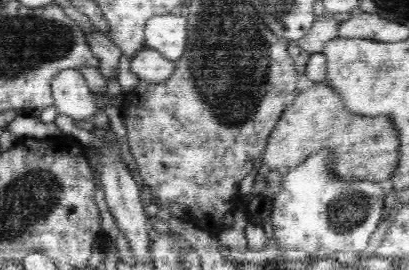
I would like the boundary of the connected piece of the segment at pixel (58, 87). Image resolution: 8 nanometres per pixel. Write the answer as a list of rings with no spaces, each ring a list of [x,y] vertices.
[[[63,69],[52,80],[53,105],[59,113],[77,120],[93,121],[99,112],[87,81],[77,69]]]

